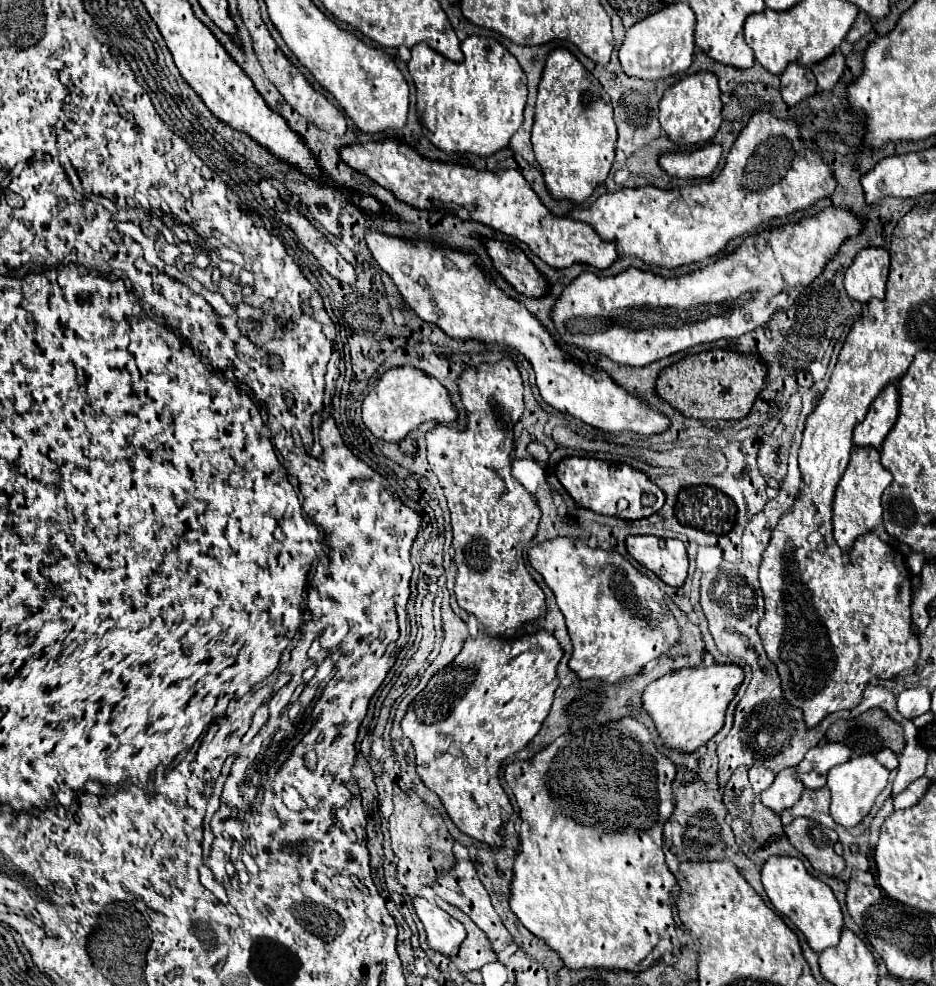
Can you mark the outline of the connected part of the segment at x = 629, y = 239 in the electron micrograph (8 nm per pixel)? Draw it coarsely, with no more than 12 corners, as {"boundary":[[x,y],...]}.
{"boundary":[[757,112],[715,180],[570,216],[673,270],[831,196],[793,120]]}

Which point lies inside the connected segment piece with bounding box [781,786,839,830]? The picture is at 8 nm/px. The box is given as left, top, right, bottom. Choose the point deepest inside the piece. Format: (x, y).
(814, 804)

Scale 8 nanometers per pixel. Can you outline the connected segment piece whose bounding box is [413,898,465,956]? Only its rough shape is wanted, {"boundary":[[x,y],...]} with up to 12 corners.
{"boundary":[[425,898],[413,904],[429,946],[451,956],[465,928]]}

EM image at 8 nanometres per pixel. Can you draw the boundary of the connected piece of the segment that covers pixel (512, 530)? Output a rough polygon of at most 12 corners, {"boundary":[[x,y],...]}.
{"boundary":[[465,370],[465,432],[427,432],[457,604],[493,638],[547,614],[541,510],[511,472],[523,382]]}

